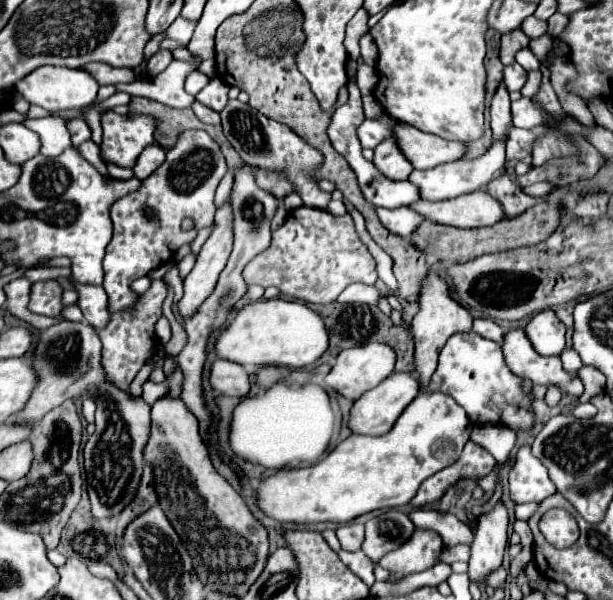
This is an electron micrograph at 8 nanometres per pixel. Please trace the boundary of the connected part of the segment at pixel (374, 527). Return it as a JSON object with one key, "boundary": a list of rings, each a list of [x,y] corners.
{"boundary":[[[385,511],[365,523],[365,541],[363,551],[369,555],[371,561],[379,561],[385,553],[401,547],[401,543],[409,541],[413,535],[415,525],[411,523],[409,515],[401,511]]]}

